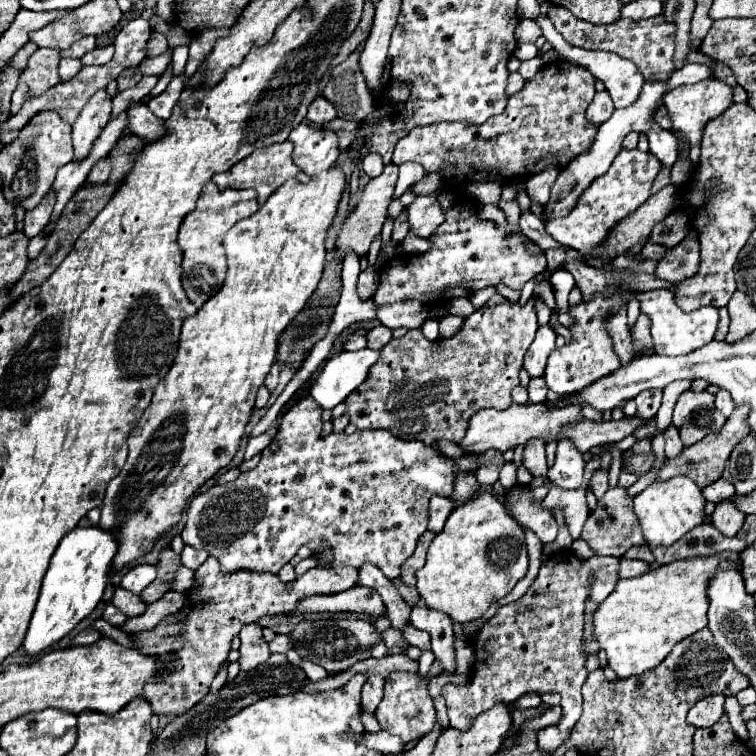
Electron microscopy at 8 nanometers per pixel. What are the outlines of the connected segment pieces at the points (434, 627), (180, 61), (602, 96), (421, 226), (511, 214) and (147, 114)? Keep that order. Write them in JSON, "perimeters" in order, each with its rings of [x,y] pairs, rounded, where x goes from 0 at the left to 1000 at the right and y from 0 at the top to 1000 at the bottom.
{"perimeters":[[[[545,802],[542,825],[569,839],[571,862],[585,876],[587,889],[601,889],[601,836],[598,820],[587,810],[577,810],[561,802]]],[[[238,58],[238,61],[228,63],[228,93],[230,93],[230,98],[243,95],[246,79],[249,79],[249,61],[246,58]]],[[[796,119],[796,122],[791,122],[791,124],[786,127],[783,138],[778,140],[775,156],[778,156],[780,161],[786,161],[786,164],[796,164],[796,161],[802,161],[802,159],[810,153],[810,148],[812,148],[810,130],[804,127],[804,119]]],[[[574,257],[569,259],[553,259],[540,275],[540,294],[542,304],[550,307],[558,315],[571,312],[571,307],[587,294],[585,275]]],[[[661,265],[661,275],[667,278],[672,296],[680,299],[680,302],[685,302],[685,291],[688,291],[688,275],[685,275],[685,267],[667,267],[667,265]]],[[[175,135],[164,148],[169,153],[167,169],[190,183],[193,188],[206,185],[209,180],[217,177],[217,161],[206,156],[190,135]]]]}

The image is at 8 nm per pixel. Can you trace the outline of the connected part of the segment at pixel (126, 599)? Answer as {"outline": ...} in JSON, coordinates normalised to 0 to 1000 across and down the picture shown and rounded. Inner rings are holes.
{"outline":[[[153,778],[151,788],[148,788],[148,799],[164,810],[167,815],[185,815],[193,807],[193,799],[185,794],[185,788],[164,780],[164,778]]]}

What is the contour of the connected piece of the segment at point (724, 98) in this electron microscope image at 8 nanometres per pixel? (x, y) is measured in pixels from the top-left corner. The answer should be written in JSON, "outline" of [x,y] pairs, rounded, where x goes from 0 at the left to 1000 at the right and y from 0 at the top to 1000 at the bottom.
{"outline":[[[944,101],[926,106],[921,111],[913,111],[913,114],[897,114],[878,127],[878,140],[884,143],[886,156],[889,156],[889,172],[899,175],[902,183],[913,188],[913,196],[915,196],[913,209],[923,209],[926,183],[929,183],[929,172],[934,161],[950,153],[952,148],[958,148],[966,138],[968,138],[968,116]]]}

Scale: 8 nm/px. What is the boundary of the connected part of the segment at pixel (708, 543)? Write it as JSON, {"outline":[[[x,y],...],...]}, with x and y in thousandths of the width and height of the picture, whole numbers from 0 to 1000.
{"outline":[[[939,690],[926,693],[926,698],[918,698],[905,709],[905,714],[897,714],[889,720],[889,725],[865,725],[865,735],[870,746],[886,746],[892,741],[907,741],[921,735],[944,735],[960,728],[981,730],[987,725],[987,717],[979,712],[963,712],[952,706]]]}

